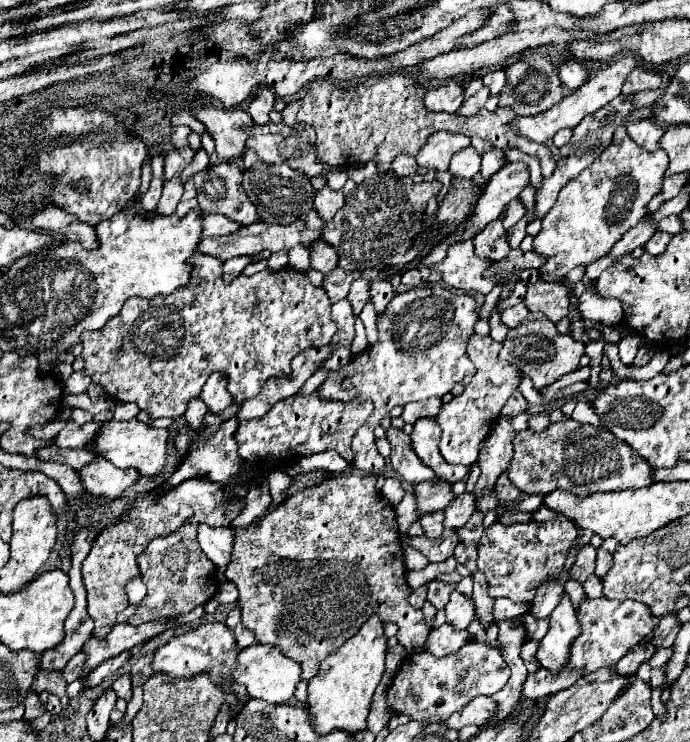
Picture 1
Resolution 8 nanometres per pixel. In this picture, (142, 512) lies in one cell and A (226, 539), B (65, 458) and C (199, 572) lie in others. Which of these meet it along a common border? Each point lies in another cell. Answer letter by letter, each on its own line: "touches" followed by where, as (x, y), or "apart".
A: touches (213, 526)
B: apart
C: touches (159, 537)

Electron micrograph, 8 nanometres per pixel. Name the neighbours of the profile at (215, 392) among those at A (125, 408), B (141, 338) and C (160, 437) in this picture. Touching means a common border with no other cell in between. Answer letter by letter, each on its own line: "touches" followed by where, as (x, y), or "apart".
A: apart
B: touches (227, 383)
C: apart

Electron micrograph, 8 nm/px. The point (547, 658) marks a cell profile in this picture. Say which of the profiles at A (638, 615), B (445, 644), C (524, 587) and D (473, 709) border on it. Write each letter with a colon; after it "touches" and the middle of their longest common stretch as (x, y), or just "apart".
A: touches (574, 638)
B: apart
C: apart
D: apart

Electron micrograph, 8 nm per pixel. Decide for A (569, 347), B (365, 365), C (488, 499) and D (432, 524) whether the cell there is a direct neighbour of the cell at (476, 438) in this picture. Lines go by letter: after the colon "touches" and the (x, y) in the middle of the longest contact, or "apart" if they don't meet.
A: touches (508, 361)
B: touches (470, 360)
C: apart
D: apart

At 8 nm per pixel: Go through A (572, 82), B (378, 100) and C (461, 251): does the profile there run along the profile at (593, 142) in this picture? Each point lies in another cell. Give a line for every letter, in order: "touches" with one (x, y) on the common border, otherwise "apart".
A: apart
B: touches (552, 172)
C: apart

